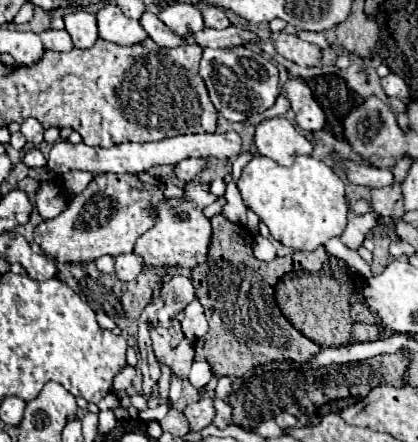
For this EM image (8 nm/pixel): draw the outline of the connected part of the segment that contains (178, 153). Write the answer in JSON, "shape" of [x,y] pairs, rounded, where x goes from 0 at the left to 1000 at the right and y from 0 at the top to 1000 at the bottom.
{"shape":[[[565,299],[541,303],[455,303],[455,308],[416,308],[383,321],[359,326],[278,326],[268,335],[220,335],[206,326],[167,326],[163,317],[144,317],[124,330],[120,357],[115,357],[115,385],[129,394],[153,394],[167,385],[201,385],[215,394],[244,394],[244,389],[354,389],[368,376],[383,371],[411,371],[421,376],[440,357],[517,355],[529,362],[550,357],[579,342],[579,317]]]}

